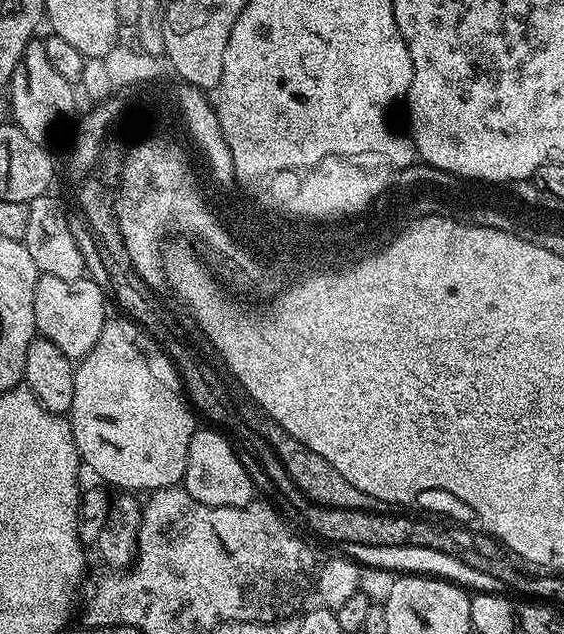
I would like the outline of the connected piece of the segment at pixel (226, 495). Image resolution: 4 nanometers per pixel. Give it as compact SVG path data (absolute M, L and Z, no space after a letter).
M197 429L189 441L187 468L181 484L184 491L197 501L214 507L245 507L252 502L251 495L256 494L254 485L246 472L247 463L239 460L231 443L219 431Z

